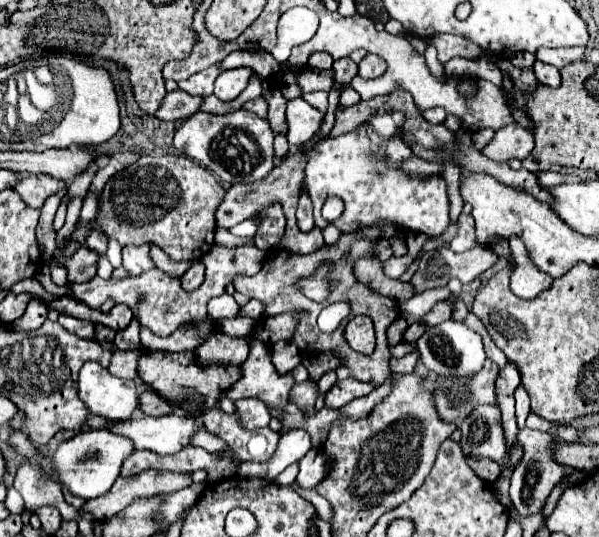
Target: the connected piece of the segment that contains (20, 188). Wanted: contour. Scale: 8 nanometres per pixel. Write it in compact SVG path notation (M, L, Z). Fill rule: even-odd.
M28 174L18 182L16 192L22 196L22 200L28 206L42 208L46 198L50 198L52 194L56 194L64 188L66 188L66 182L58 180L58 178L50 178L50 174L46 174L46 176L44 174Z

